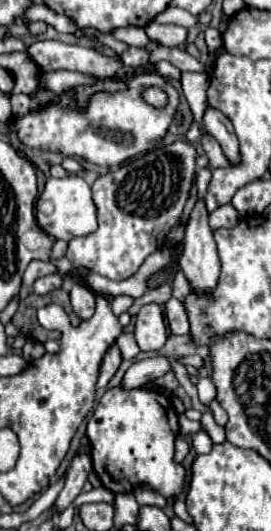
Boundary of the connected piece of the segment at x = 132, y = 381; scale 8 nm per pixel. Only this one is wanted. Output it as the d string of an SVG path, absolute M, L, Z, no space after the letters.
M161 356L147 358L147 360L141 360L141 362L133 362L131 368L125 372L119 388L123 388L123 390L143 388L147 382L153 382L167 372L169 372L169 360L161 358Z

